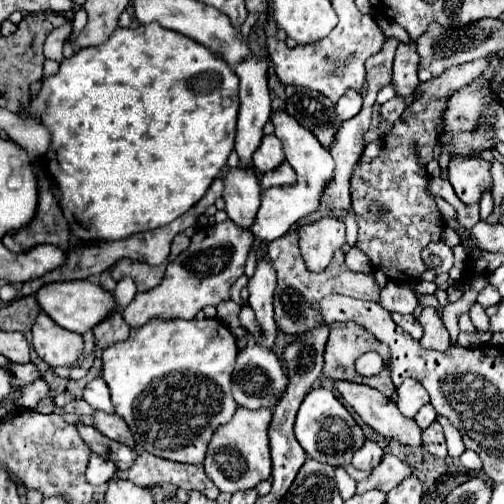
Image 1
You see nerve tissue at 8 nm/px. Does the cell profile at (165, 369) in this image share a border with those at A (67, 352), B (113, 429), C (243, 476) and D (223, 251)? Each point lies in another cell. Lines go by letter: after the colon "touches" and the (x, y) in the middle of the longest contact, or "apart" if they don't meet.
A: apart
B: touches (127, 425)
C: touches (214, 431)
D: touches (164, 318)

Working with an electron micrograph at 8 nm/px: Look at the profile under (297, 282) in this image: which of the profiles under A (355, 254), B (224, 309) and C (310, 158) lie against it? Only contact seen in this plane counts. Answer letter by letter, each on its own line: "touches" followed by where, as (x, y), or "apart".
A: touches (349, 268)
B: apart
C: touches (281, 236)

